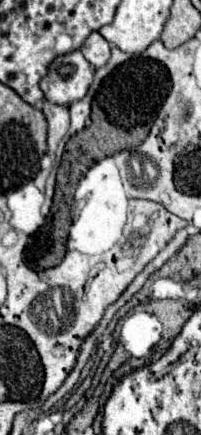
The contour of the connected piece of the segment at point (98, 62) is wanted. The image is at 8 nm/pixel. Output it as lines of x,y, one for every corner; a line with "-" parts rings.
93,31
87,39
85,39
85,43
81,45
81,53
85,55
85,59
93,65
93,67
101,67
101,65
105,65
107,63
107,59
109,59
109,43
101,37
101,33
97,33
97,31

